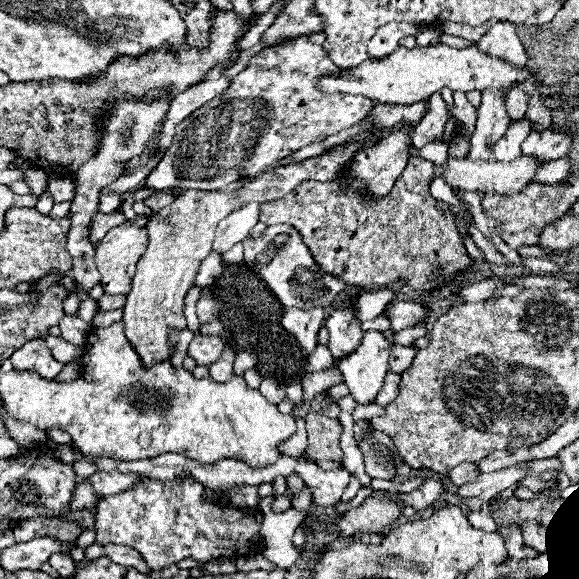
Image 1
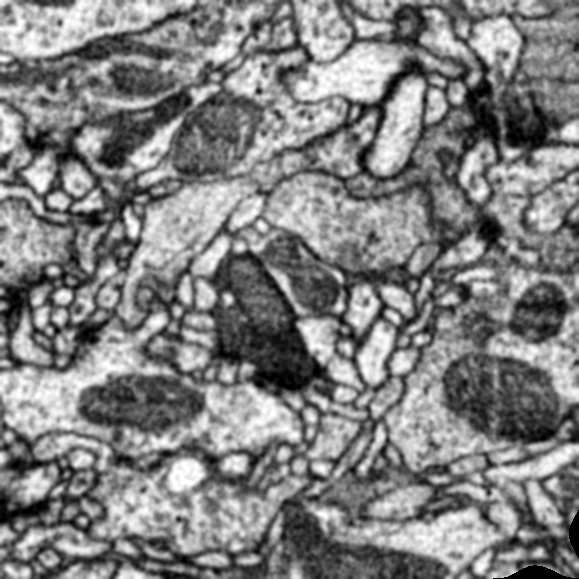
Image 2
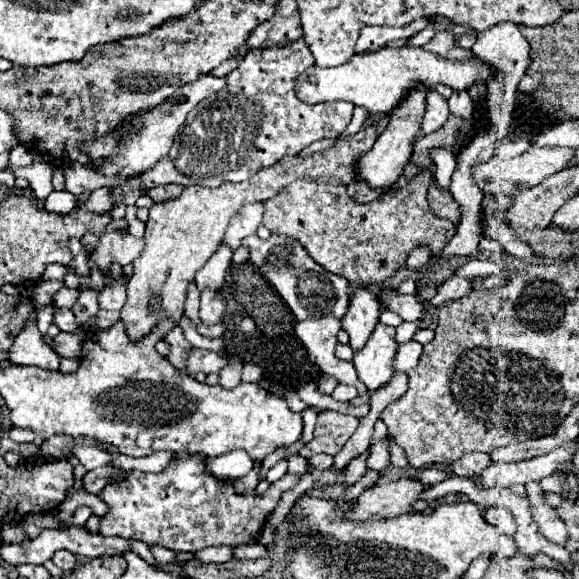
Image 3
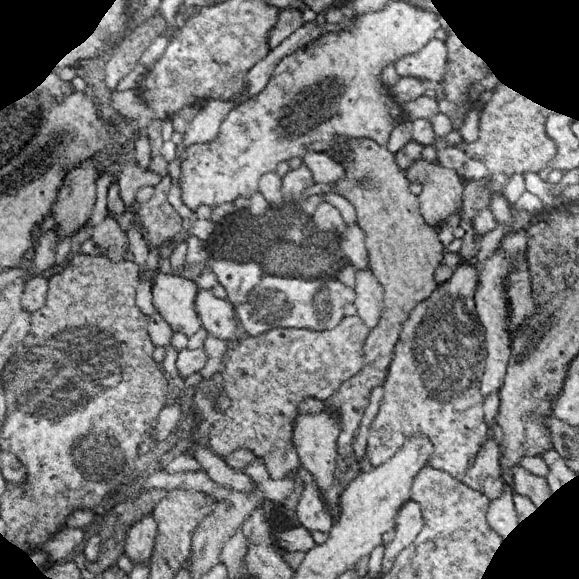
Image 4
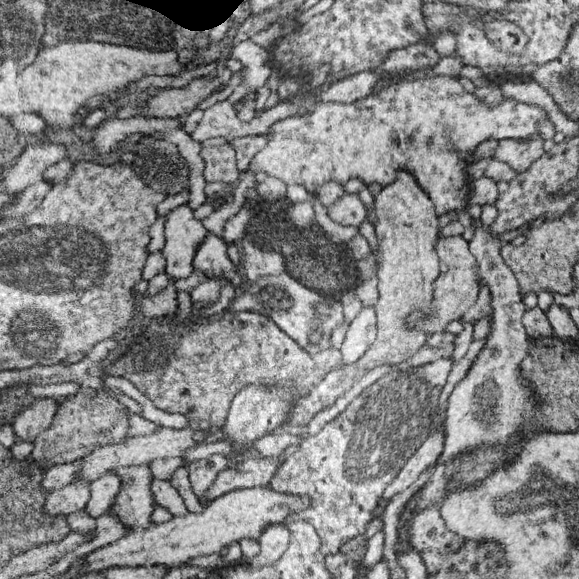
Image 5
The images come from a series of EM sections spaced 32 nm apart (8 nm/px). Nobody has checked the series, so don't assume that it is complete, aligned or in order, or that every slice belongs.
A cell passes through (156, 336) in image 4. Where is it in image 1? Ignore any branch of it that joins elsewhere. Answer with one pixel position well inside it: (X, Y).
(400, 355)

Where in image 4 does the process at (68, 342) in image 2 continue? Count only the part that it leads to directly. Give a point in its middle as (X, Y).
(407, 87)

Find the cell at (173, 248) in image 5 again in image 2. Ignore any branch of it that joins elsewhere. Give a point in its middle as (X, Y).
(372, 360)

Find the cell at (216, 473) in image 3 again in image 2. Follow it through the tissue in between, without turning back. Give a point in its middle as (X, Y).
(233, 466)

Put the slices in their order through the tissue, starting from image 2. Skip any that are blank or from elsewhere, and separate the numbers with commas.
2, 3, 4, 1, 5

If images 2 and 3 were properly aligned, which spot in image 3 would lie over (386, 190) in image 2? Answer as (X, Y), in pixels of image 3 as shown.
(385, 194)

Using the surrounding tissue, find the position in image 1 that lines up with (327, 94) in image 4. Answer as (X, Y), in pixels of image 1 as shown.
(125, 398)

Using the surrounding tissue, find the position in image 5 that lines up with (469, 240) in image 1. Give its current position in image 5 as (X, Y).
(129, 390)

